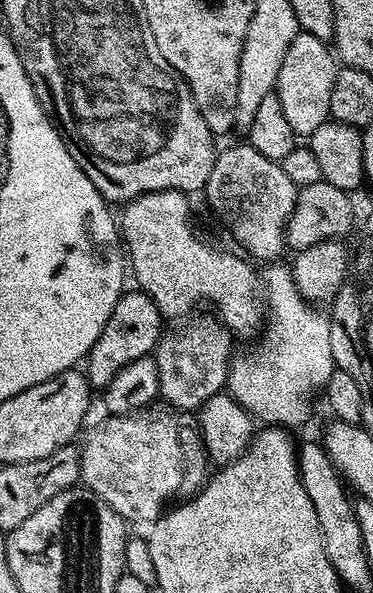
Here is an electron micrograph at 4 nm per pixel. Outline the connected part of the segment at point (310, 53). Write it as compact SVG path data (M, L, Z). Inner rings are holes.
M300 31L293 43L289 43L289 51L285 51L274 92L281 99L281 111L285 111L289 127L293 127L293 131L300 138L310 138L311 133L317 131L317 127L321 127L330 118L329 95L333 95L336 68L337 58L328 42L313 39L313 35Z

